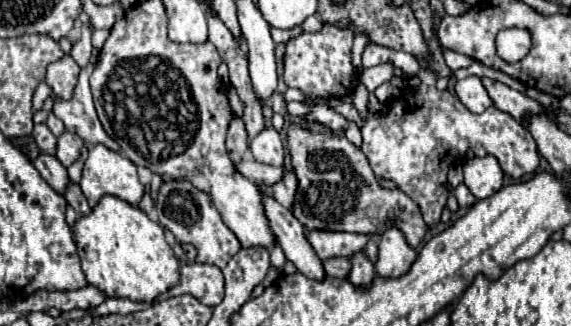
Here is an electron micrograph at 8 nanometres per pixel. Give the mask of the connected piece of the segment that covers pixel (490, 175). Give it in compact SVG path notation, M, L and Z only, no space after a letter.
M493 155L467 159L463 163L463 175L463 183L471 189L471 193L475 193L477 199L491 197L491 193L495 193L495 189L501 189L503 185L503 169Z

